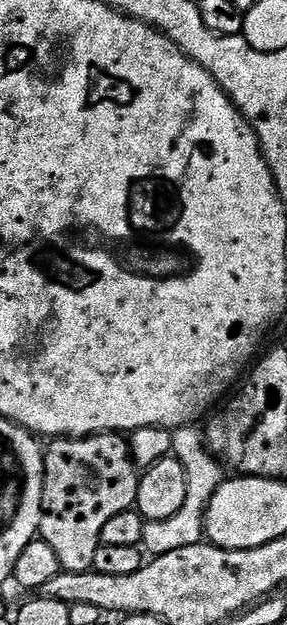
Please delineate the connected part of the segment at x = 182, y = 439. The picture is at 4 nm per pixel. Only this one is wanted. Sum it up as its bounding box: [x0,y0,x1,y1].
[143,425,223,555]

